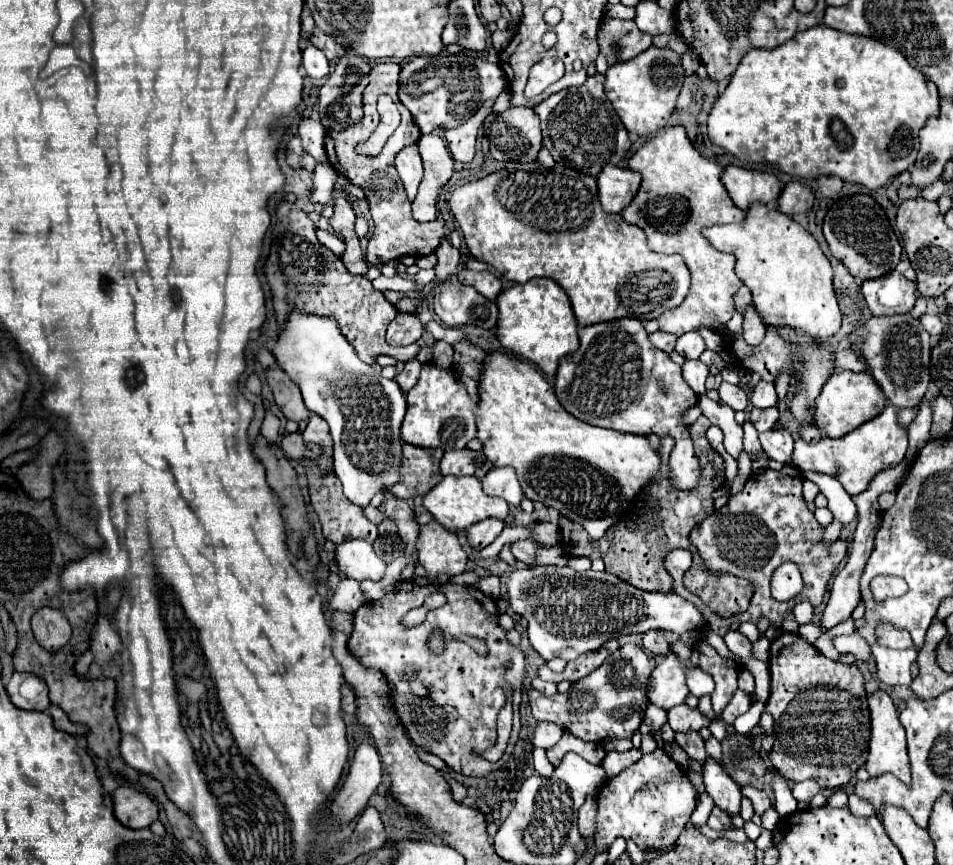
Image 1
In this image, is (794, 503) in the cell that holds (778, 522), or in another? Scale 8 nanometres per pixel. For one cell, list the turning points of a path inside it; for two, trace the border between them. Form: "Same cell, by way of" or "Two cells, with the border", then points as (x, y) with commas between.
Same cell, by way of (790, 515)

